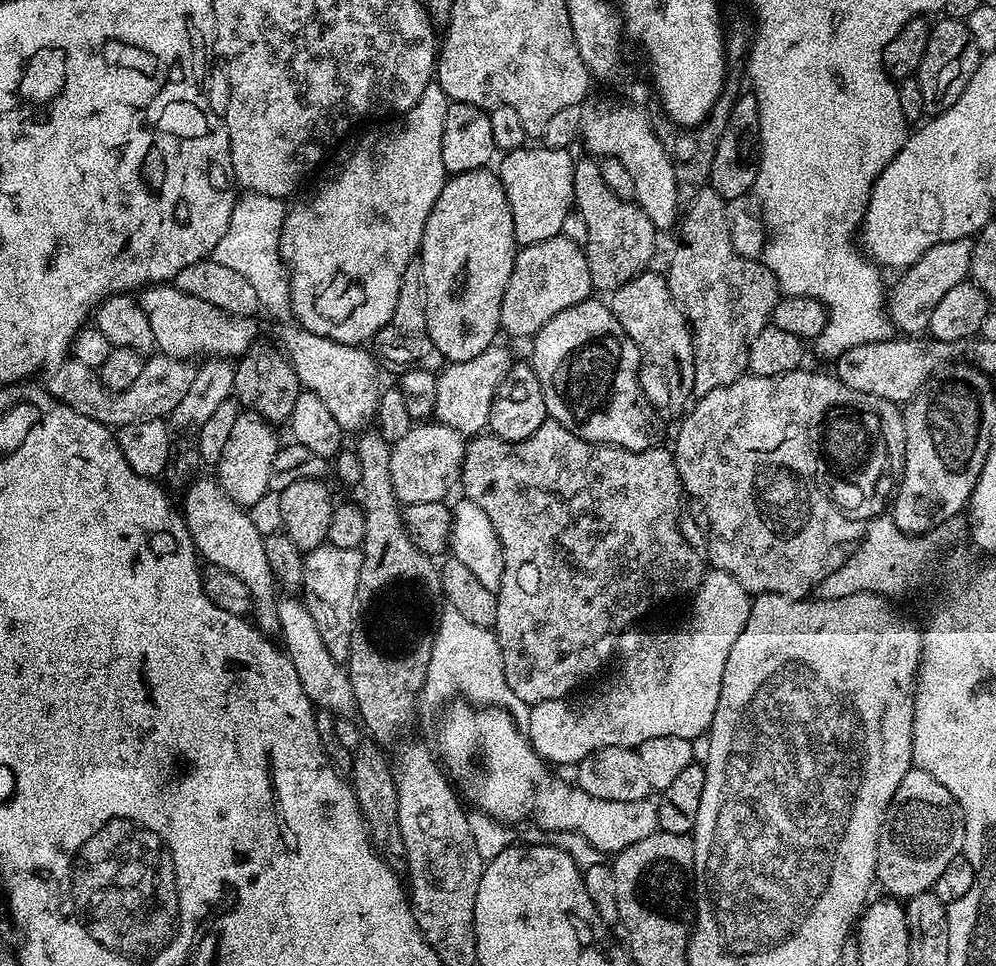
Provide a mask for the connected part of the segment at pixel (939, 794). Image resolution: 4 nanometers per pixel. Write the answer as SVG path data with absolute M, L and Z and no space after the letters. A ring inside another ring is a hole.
M912 767L902 778L878 838L876 880L892 898L907 898L929 891L950 858L964 851L964 815L958 802L930 774Z

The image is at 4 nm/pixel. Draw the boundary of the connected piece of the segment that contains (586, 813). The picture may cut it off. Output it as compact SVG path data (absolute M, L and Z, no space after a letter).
M452 702L443 709L444 717L440 720L440 752L444 755L443 763L456 772L464 772L469 764L480 759L480 768L464 780L468 787L468 796L476 803L475 807L485 816L491 816L508 826L516 826L519 820L533 816L535 827L549 832L577 832L586 838L595 848L605 854L615 854L634 846L634 842L642 842L642 838L650 838L658 830L657 801L635 800L634 802L610 802L602 798L594 798L586 794L575 783L567 784L555 776L553 769L532 748L532 743L522 731L521 725L513 720L511 714L503 708L495 706L477 706L471 702Z

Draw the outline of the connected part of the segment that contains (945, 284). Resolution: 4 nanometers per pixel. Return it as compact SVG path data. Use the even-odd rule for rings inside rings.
M971 239L940 242L938 246L930 246L922 258L918 258L909 268L903 269L896 280L896 285L886 292L886 311L893 329L904 334L920 334L927 329L930 314L934 306L945 297L946 292L965 283L969 279L970 258L972 257ZM921 331L921 332L920 332Z

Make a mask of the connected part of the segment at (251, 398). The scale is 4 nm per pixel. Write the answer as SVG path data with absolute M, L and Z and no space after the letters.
M257 342L235 361L234 396L247 411L258 413L273 426L280 426L283 420L284 423L291 421L294 402L298 402L302 385L287 356L269 344Z

